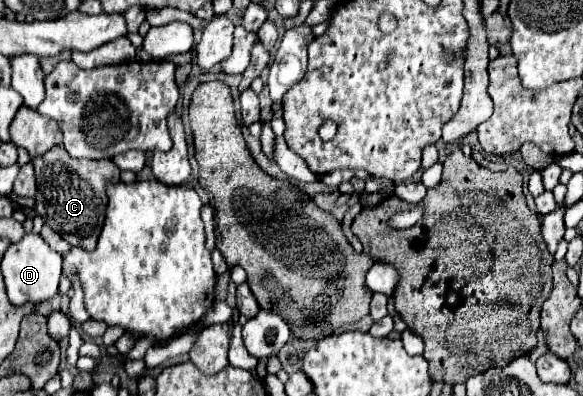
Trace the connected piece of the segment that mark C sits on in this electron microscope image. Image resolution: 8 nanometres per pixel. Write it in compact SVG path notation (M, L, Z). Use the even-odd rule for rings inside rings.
M64 147L50 149L46 155L34 159L32 165L38 183L36 213L70 245L80 245L86 251L96 249L106 213L106 185L120 175L120 169L110 159L72 159Z

